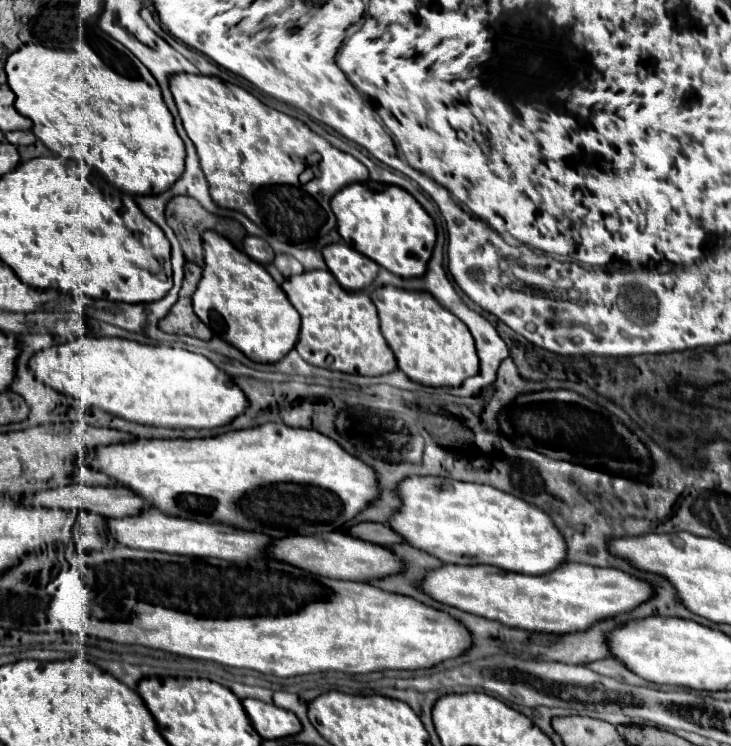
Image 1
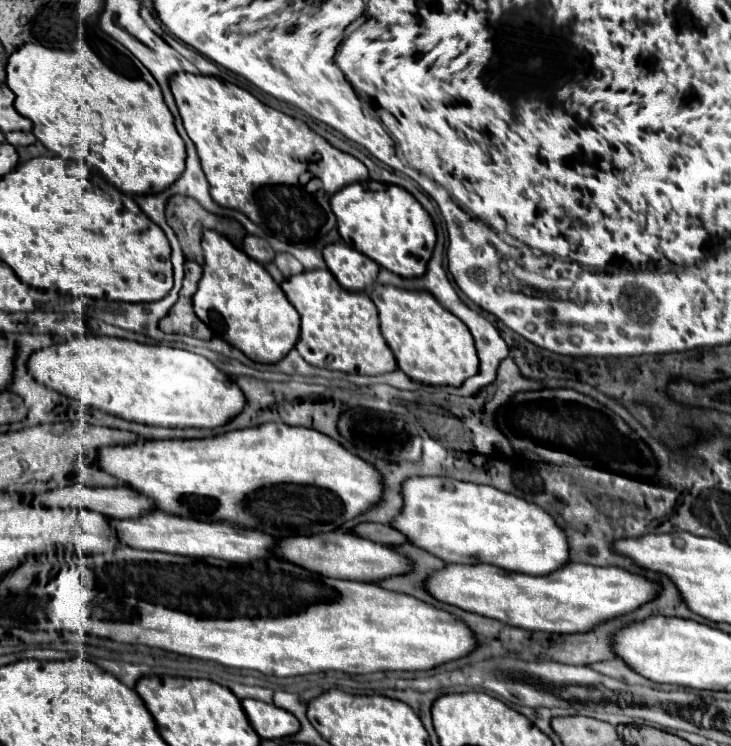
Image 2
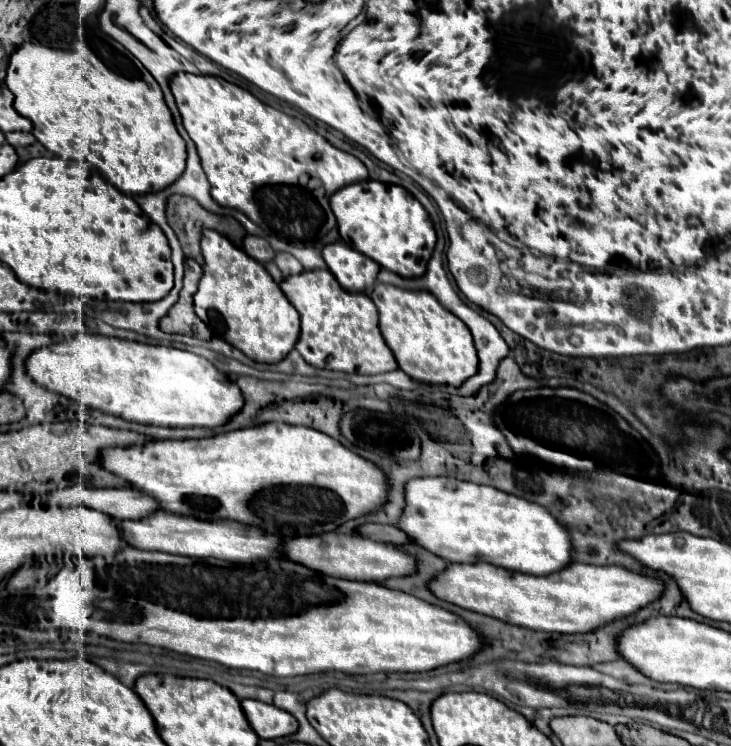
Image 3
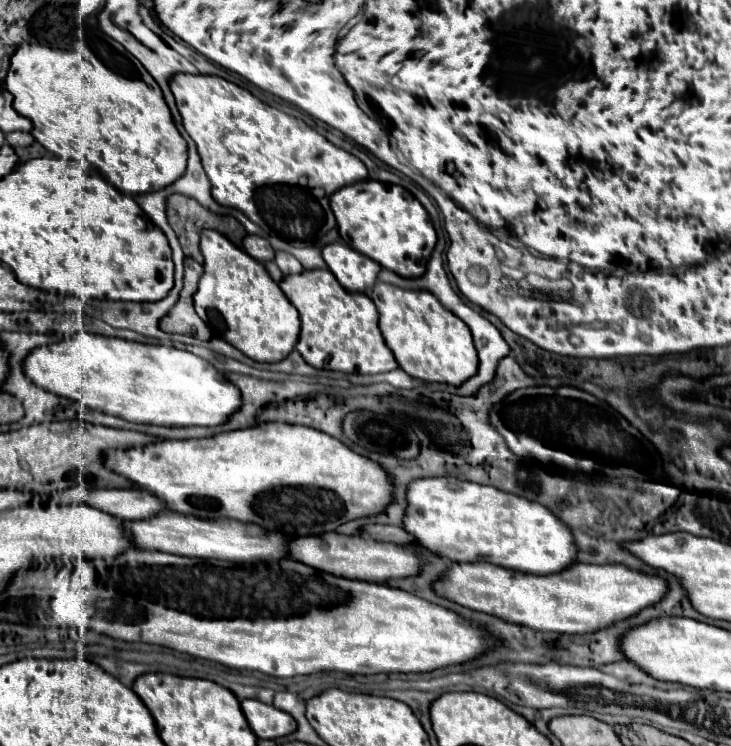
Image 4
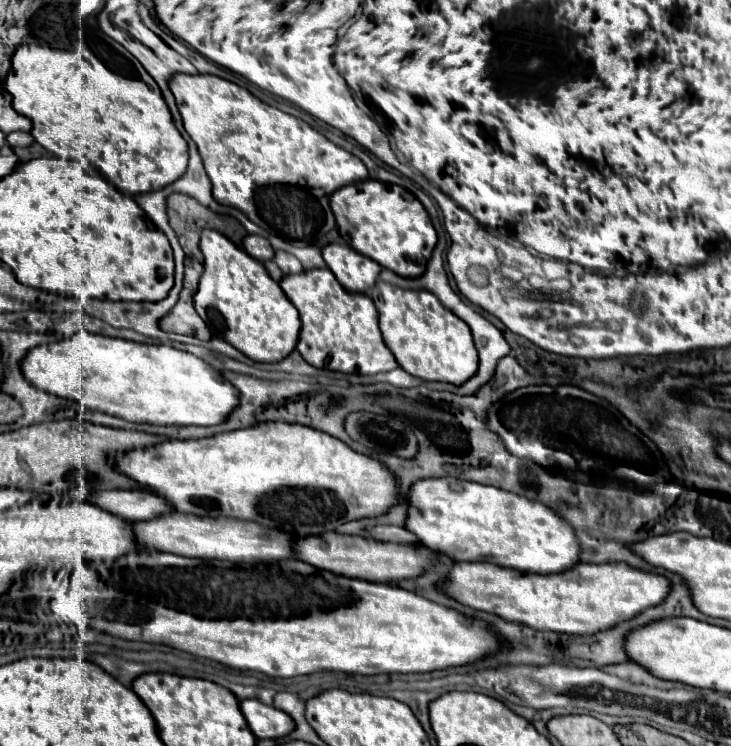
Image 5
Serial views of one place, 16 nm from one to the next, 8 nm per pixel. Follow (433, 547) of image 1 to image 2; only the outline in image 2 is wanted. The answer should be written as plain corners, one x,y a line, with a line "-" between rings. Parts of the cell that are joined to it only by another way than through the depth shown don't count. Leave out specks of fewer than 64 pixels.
410,478
404,482
404,508
394,528
444,562
494,564
510,572
542,576
570,562
570,544
560,524
538,504
492,486
456,478

